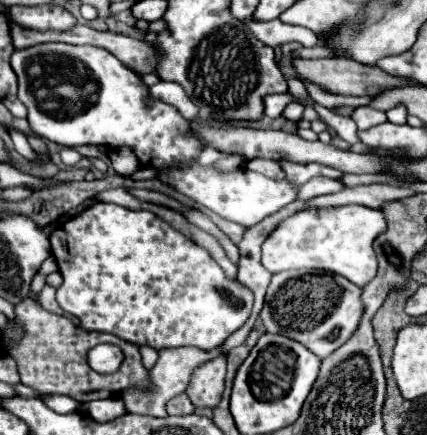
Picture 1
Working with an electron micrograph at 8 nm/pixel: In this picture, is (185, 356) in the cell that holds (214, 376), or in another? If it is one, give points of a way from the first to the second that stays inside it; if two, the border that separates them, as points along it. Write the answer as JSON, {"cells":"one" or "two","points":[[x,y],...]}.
{"cells":"two","points":[[186,392],[188,383],[191,381],[192,371],[198,365],[204,364],[206,361],[212,360],[214,357],[220,355],[227,356]]}

